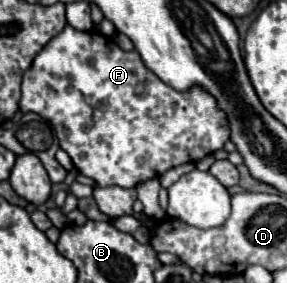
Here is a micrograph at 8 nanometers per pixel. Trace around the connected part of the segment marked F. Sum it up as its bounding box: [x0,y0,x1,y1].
[20,26,230,188]

